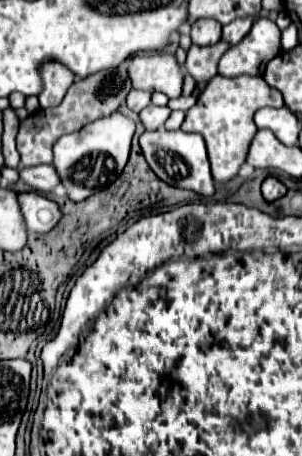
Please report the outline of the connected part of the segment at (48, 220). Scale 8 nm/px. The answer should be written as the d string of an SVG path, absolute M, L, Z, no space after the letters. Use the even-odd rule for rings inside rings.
M38 192L18 194L18 202L22 206L26 228L30 232L46 234L52 228L56 228L58 222L62 220L62 210L58 208L58 204L48 200L48 198L44 198Z

